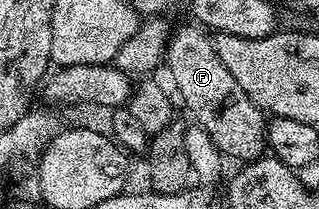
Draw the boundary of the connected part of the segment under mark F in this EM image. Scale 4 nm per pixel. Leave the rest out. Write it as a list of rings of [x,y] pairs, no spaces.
[[[188,22],[174,29],[171,40],[167,43],[167,54],[165,57],[165,68],[171,71],[171,80],[175,83],[177,91],[183,95],[185,103],[191,107],[191,112],[195,115],[194,123],[208,132],[209,138],[224,157],[239,160],[238,162],[250,162],[260,159],[267,148],[267,126],[265,113],[251,101],[249,94],[237,86],[237,78],[225,70],[225,62],[217,58],[215,41],[200,25]]]

